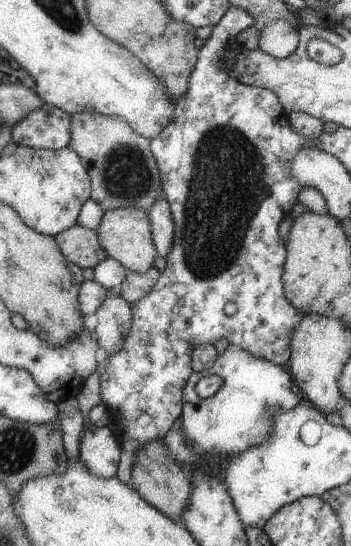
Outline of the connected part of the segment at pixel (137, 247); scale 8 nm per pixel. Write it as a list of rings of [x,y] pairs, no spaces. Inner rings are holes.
[[[132,206],[112,208],[103,212],[98,227],[95,229],[99,244],[103,246],[107,255],[121,263],[130,272],[146,273],[152,268],[152,261],[156,259],[148,216],[144,210]]]

